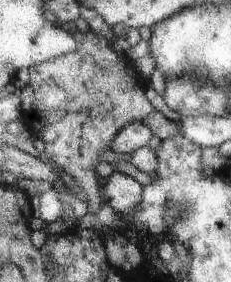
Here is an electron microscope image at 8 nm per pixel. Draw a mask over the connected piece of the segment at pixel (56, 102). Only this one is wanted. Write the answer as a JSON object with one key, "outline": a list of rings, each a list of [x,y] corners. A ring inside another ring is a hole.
{"outline":[[[93,31],[80,43],[75,52],[34,66],[31,76],[31,86],[25,87],[22,100],[24,122],[33,132],[34,137],[45,140],[44,156],[50,162],[56,162],[59,169],[64,169],[68,174],[71,174],[80,186],[80,190],[86,193],[88,213],[97,214],[103,207],[104,201],[100,197],[103,192],[101,192],[97,165],[101,162],[105,152],[112,148],[114,140],[126,126],[134,122],[144,122],[154,130],[154,135],[160,137],[163,142],[168,138],[177,137],[181,132],[181,123],[167,118],[147,98],[148,81],[137,70],[135,62],[127,54],[120,53],[115,49],[114,43],[107,37]]]}

